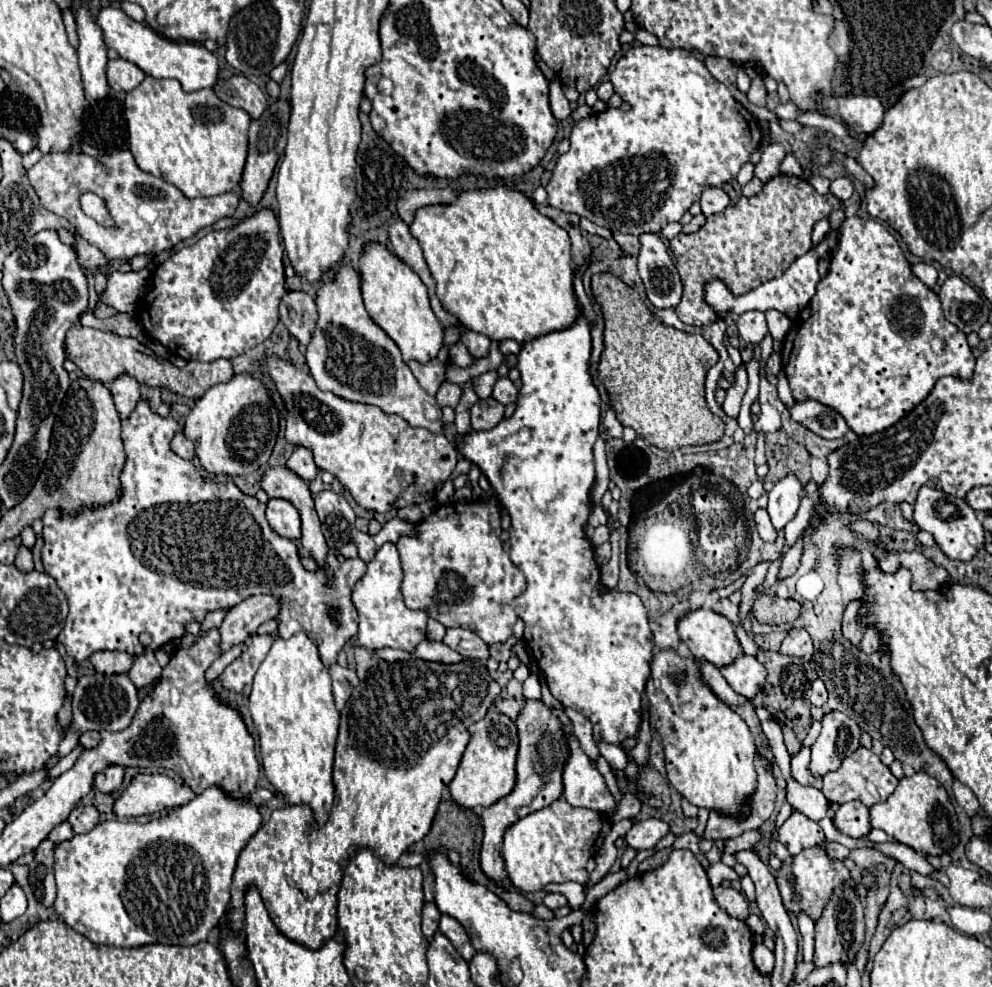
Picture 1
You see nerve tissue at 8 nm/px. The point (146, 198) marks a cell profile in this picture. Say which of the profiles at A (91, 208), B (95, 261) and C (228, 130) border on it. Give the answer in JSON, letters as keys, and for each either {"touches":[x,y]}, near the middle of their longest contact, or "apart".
{"A":{"touches":[91,216]},"B":{"touches":[93,245]},"C":{"touches":[175,184]}}

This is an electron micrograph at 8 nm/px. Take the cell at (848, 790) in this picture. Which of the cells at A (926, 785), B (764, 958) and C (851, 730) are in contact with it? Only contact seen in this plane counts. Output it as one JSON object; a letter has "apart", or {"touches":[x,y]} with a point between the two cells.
{"A":{"touches":[888,797]},"B":"apart","C":{"touches":[842,761]}}

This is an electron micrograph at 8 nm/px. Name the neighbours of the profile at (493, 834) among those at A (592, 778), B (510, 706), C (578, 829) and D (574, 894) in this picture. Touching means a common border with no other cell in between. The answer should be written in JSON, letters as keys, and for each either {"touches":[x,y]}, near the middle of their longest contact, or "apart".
{"A":{"touches":[564,763]},"B":{"touches":[520,711]},"C":{"touches":[513,824]},"D":"apart"}

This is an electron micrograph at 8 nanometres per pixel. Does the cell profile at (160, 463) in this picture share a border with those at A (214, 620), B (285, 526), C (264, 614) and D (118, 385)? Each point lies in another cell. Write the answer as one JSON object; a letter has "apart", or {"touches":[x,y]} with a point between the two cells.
{"A":{"touches":[214,610]},"B":{"touches":[272,528]},"C":{"touches":[259,594]},"D":{"touches":[131,410]}}

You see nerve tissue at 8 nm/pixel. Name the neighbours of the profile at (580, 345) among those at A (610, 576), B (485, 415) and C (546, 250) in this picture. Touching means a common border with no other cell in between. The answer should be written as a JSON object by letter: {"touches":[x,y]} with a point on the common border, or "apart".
{"A":{"touches":[601,582]},"B":{"touches":[487,429]},"C":{"touches":[553,330]}}

